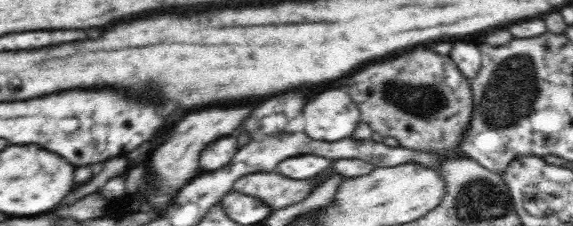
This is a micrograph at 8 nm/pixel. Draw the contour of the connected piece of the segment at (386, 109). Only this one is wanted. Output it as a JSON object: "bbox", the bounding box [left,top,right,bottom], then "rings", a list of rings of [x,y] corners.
{"bbox":[347,46,474,160],"rings":[[[419,46],[403,56],[397,56],[387,62],[373,62],[371,66],[362,67],[355,71],[347,82],[347,90],[355,105],[359,107],[361,121],[374,132],[379,132],[382,137],[396,138],[399,147],[437,154],[441,160],[461,159],[461,148],[464,134],[468,130],[470,118],[474,111],[474,102],[470,80],[465,78],[457,65],[449,56],[441,56],[427,46]]]}

